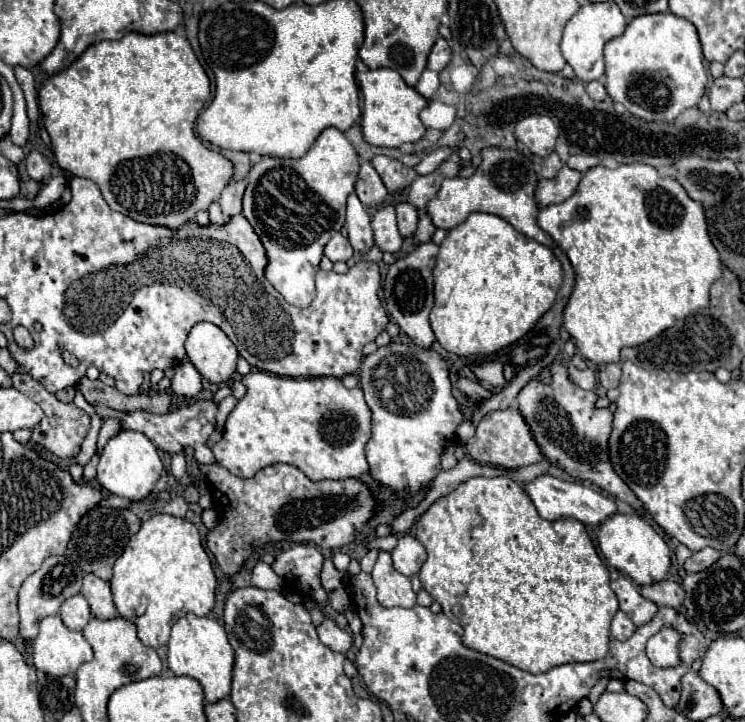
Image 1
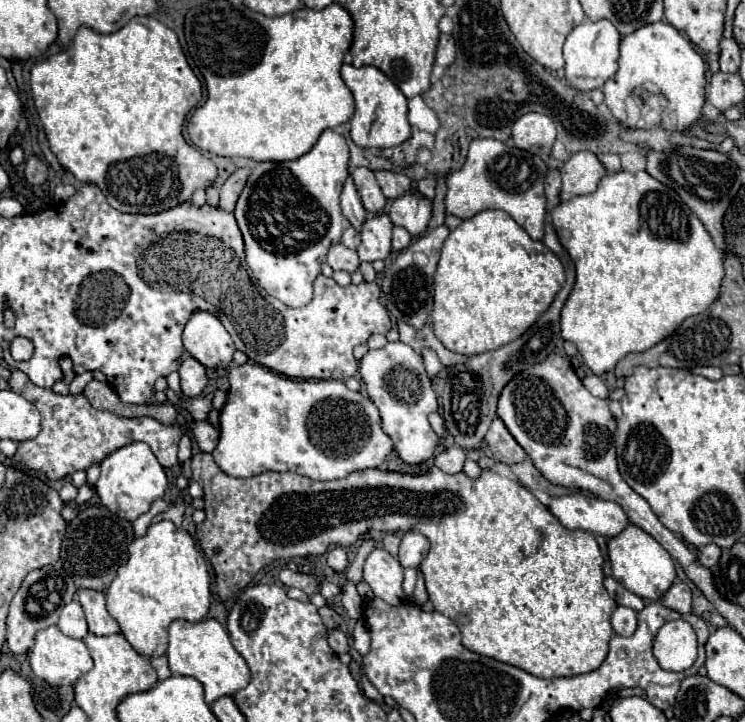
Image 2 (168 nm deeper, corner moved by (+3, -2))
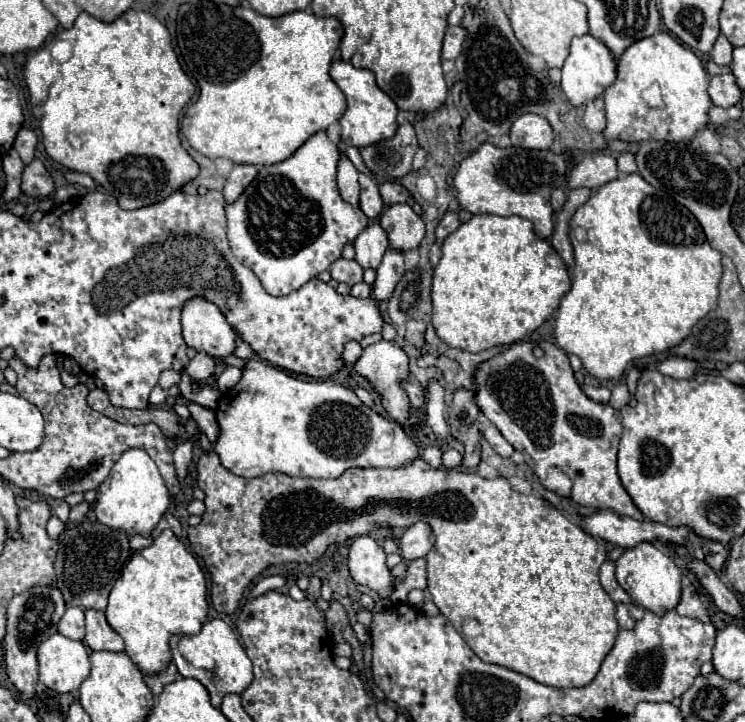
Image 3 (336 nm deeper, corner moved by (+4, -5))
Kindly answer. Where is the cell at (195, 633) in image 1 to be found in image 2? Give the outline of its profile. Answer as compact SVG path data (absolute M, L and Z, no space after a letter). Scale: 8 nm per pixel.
M203 619L199 623L173 621L169 627L169 667L175 675L189 675L203 683L205 701L211 705L223 695L235 695L251 681L251 671L245 659L235 651L227 629L217 619Z

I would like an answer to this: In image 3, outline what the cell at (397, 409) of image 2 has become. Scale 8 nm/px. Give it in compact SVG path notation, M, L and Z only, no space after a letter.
M380 340L368 348L364 348L364 354L360 356L360 360L354 364L354 370L374 388L374 392L378 394L386 414L396 420L402 428L406 428L406 422L410 420L410 398L408 394L402 390L400 382L406 382L410 380L410 366L408 366L408 354L396 346L394 342L386 342L386 340Z

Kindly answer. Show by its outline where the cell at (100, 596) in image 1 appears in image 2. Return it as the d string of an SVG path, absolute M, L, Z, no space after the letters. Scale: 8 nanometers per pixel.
M79 591L79 603L87 615L89 633L93 635L115 635L119 633L119 623L107 613L105 595L99 591Z

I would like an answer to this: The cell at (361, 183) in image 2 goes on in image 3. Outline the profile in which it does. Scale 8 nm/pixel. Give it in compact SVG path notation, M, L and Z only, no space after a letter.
M360 174L360 210L370 218L378 218L384 210L384 202L378 192L378 182L366 174Z

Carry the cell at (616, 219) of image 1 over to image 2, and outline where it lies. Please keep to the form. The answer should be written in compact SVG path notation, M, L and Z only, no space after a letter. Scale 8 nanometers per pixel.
M647 171L611 173L591 195L577 195L551 211L561 245L575 261L577 281L561 311L561 337L577 345L581 361L595 375L611 371L627 353L647 351L669 337L683 319L703 313L719 295L723 253L683 199Z

